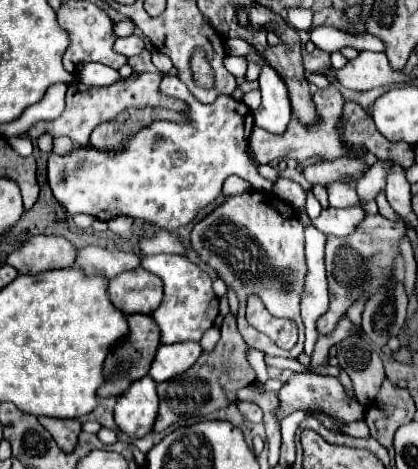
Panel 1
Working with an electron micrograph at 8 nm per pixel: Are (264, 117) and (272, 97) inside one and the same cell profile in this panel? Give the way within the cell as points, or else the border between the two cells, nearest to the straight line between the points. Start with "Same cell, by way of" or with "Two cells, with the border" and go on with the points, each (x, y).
Same cell, by way of (271, 108)

